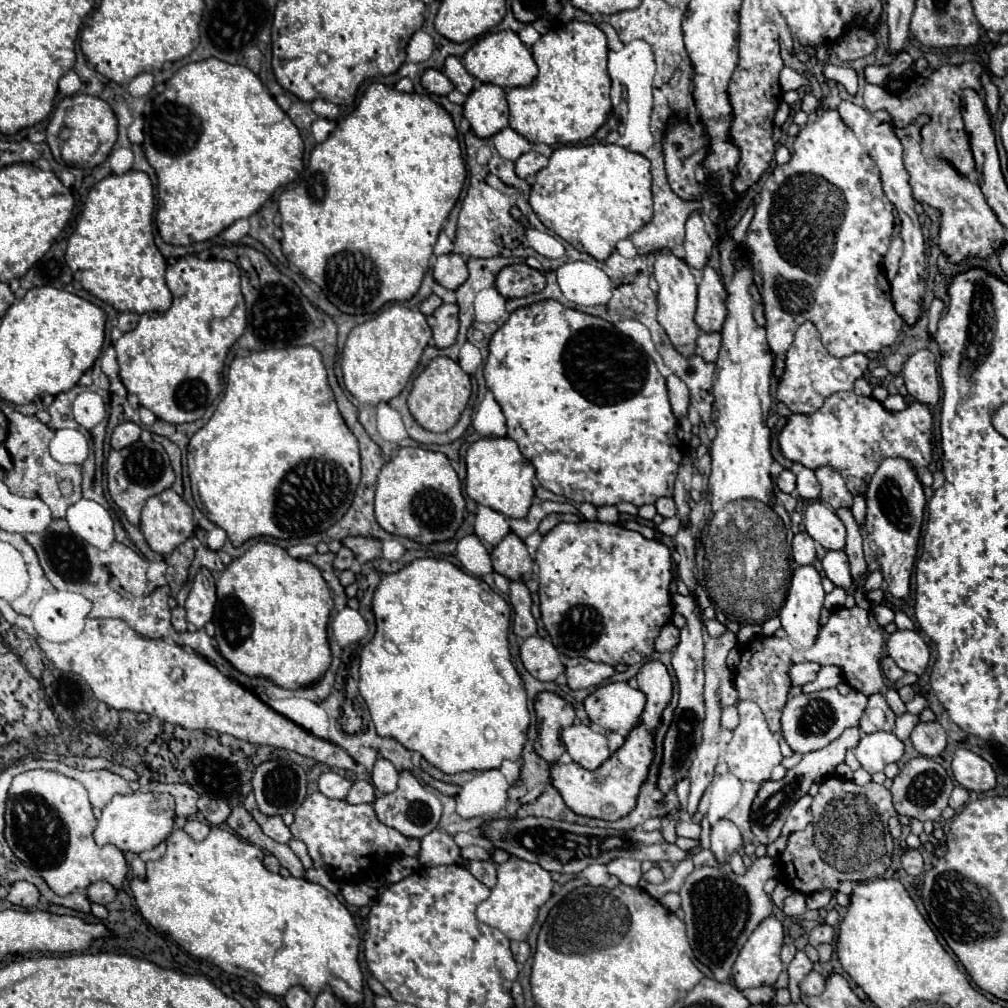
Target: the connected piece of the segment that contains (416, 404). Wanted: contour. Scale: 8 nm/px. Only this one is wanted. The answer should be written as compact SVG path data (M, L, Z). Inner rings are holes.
M433 358L429 362L429 366L413 382L413 390L411 390L409 400L407 400L409 412L417 420L417 424L423 426L425 430L447 432L457 424L461 412L465 410L465 406L471 398L471 392L473 392L471 380L455 360Z

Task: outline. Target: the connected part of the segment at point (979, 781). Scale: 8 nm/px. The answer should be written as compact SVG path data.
M959 748L953 754L951 770L955 780L973 792L987 792L995 788L995 770L987 760L973 754L971 750Z

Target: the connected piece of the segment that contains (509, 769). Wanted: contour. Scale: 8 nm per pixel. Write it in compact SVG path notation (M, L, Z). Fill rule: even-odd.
M505 760L503 766L499 768L503 772L503 776L507 778L509 784L517 784L519 782L519 772L521 772L521 762L511 762L511 760Z

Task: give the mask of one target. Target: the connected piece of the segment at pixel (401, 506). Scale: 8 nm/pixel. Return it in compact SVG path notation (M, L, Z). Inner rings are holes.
M401 448L379 474L375 490L375 518L379 526L393 534L405 536L419 544L445 542L455 536L463 524L465 498L461 482L449 458L443 452L415 448Z

